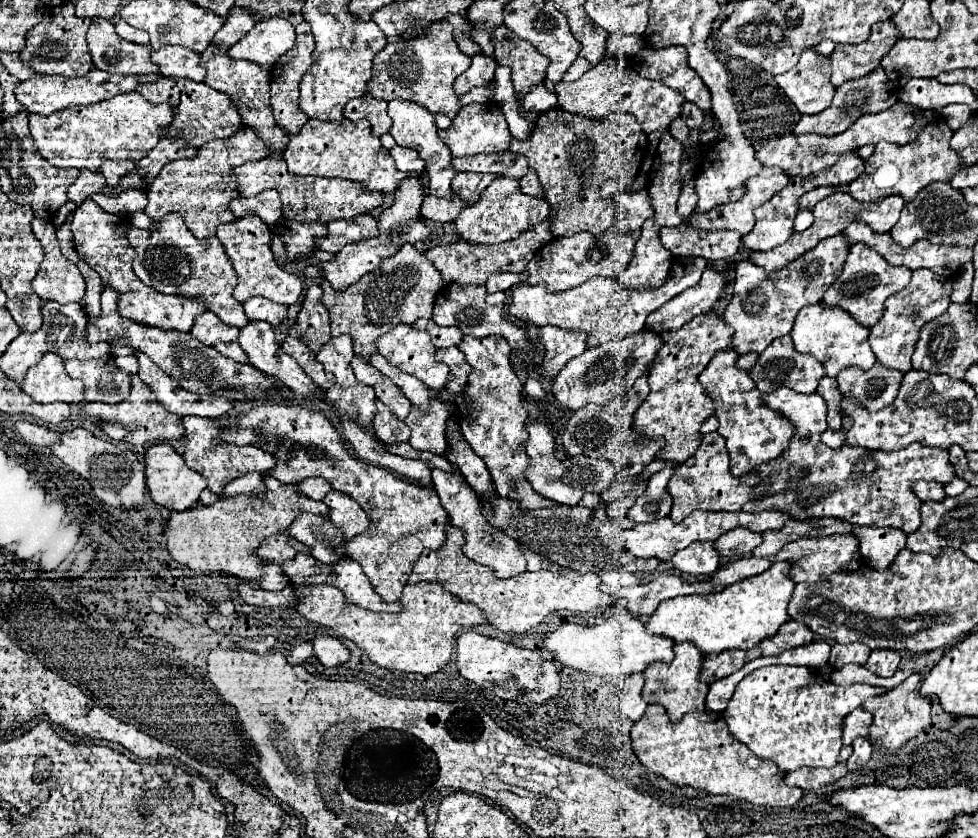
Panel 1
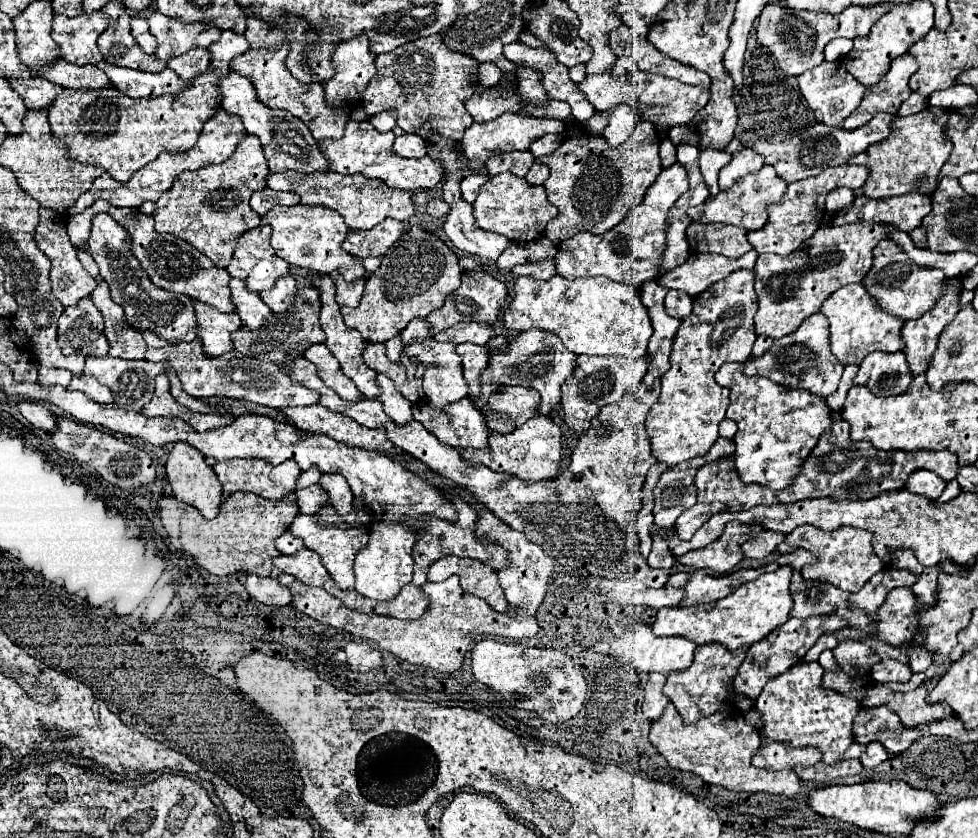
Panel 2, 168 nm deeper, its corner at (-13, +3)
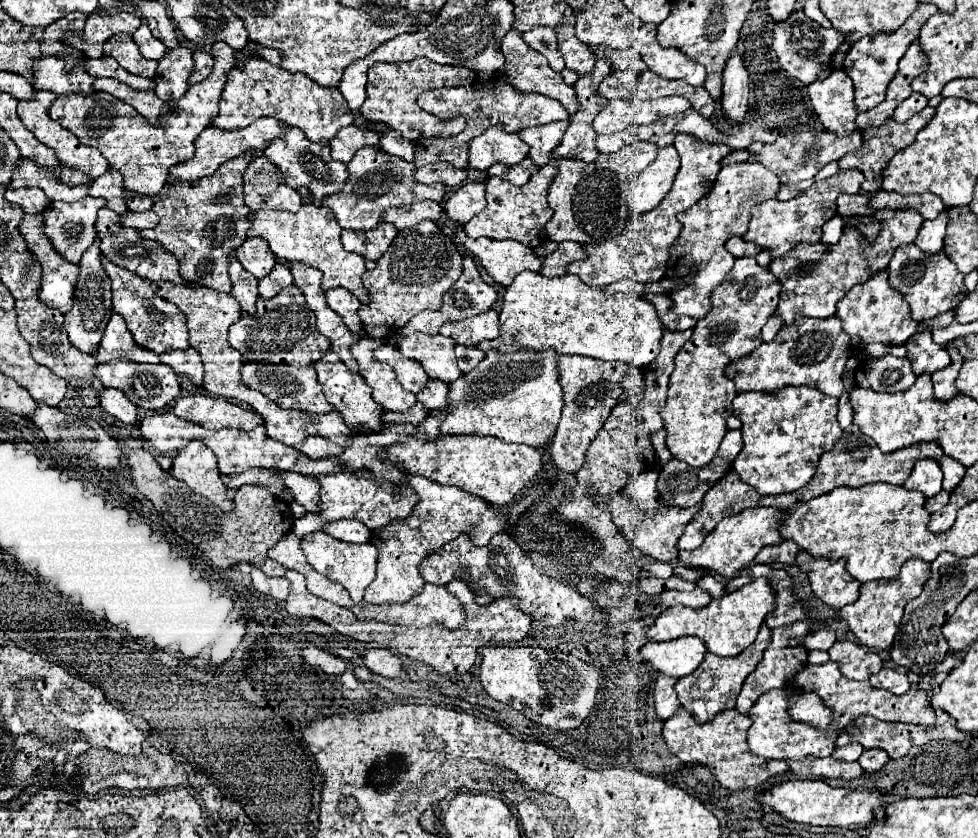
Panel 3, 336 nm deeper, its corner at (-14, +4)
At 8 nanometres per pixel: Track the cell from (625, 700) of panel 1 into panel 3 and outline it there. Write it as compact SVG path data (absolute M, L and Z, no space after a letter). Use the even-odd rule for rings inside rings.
M659 674L657 682L655 682L655 690L653 690L653 698L655 698L655 714L661 720L667 720L675 714L675 710L681 706L677 700L677 694L673 690L675 686L675 678Z

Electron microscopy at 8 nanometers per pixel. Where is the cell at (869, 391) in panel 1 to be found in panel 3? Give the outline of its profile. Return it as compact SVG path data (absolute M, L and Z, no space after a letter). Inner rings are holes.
M881 356L865 360L855 372L855 384L875 392L901 392L915 382L915 374L907 358Z

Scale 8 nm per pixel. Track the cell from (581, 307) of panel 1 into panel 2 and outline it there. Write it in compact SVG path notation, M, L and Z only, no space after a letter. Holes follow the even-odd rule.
M560 275L548 281L516 277L514 297L504 313L504 327L516 333L544 329L554 333L562 345L576 355L622 355L632 359L646 357L648 341L654 333L648 311L636 289L606 277L564 279Z

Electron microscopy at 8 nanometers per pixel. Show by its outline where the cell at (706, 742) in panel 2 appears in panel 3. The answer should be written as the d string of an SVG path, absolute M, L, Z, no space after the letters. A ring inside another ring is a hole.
M679 708L671 720L663 722L663 740L669 746L669 750L681 760L681 762L697 762L703 764L711 770L711 774L719 780L721 786L729 790L753 790L767 782L771 776L787 772L789 766L779 760L765 760L759 756L753 756L747 748L747 730L751 726L749 716L739 714L737 710L727 710L719 712L711 722L707 724L697 724L693 716L685 710Z

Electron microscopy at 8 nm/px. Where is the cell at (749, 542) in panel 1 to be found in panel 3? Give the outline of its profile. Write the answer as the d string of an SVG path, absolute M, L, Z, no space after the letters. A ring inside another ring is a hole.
M783 540L781 544L773 544L763 548L757 556L755 562L759 564L773 564L773 562L781 562L781 564L795 564L795 556L801 548L793 542L793 540Z

